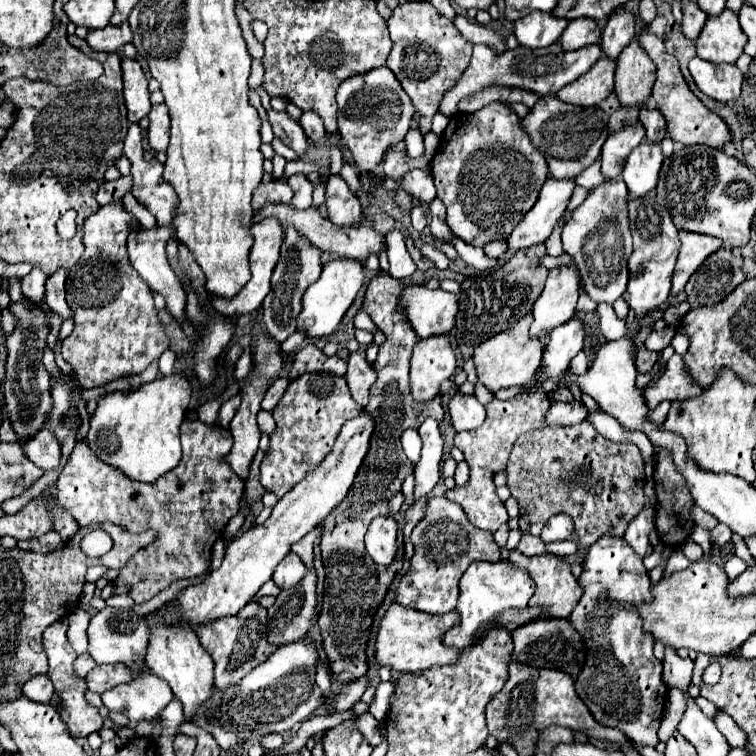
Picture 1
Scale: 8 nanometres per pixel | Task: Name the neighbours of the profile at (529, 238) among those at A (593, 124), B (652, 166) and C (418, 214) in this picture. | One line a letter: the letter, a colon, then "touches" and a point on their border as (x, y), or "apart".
A: touches (560, 179)
B: apart
C: apart

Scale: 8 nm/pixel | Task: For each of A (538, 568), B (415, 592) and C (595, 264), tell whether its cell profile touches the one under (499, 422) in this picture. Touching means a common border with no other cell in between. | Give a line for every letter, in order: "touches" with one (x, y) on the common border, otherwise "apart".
A: apart
B: touches (466, 515)
C: apart

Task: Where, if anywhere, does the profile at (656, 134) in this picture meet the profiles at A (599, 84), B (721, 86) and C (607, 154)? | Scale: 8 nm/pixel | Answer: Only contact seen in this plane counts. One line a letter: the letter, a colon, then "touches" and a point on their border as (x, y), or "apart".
A: apart
B: apart
C: touches (644, 129)

